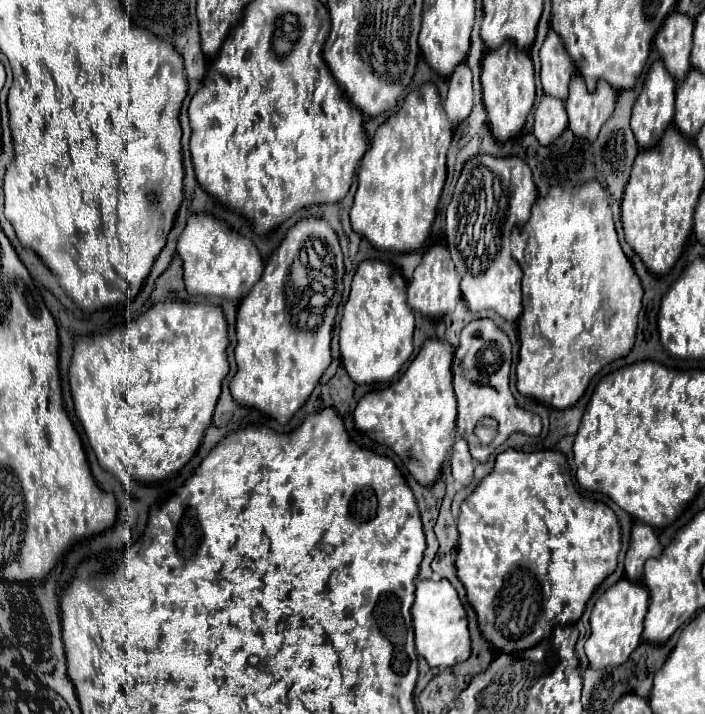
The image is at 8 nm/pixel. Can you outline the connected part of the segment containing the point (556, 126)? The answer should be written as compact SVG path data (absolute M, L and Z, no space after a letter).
M542 97L536 109L536 123L534 123L534 135L538 143L552 145L566 127L568 127L568 115L564 101L556 97Z

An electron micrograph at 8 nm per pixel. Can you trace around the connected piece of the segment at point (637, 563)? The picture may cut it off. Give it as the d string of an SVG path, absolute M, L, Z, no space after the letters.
M636 523L632 527L630 549L626 553L626 579L628 581L642 581L642 567L644 561L650 557L660 557L662 545L658 541L656 531L646 523Z

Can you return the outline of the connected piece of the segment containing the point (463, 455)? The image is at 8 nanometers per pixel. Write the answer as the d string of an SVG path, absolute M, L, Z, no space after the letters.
M458 437L456 439L456 445L454 445L454 455L450 459L450 465L452 465L452 475L454 475L454 481L460 485L460 487L466 487L472 477L474 477L474 459L470 455L470 449L468 449L468 443Z

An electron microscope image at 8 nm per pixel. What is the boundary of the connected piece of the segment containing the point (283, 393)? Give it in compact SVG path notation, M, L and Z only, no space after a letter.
M308 217L298 221L294 227L288 229L280 247L272 253L266 261L264 273L260 281L252 287L248 297L238 305L236 317L236 365L238 371L230 381L232 399L250 409L258 409L274 417L278 423L288 423L294 413L306 403L312 389L328 369L332 361L330 341L334 329L334 317L338 305L342 301L342 277L344 277L344 263L342 251L336 233L332 227L316 217Z

